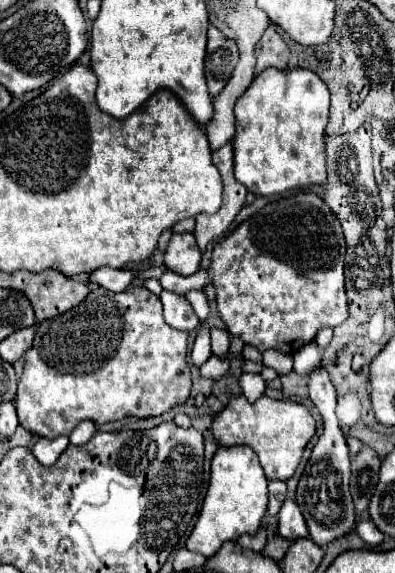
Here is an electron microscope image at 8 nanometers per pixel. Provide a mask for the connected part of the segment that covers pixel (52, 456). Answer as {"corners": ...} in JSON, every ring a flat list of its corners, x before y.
{"corners":[[66,436,54,438,54,440,40,438,40,440,34,444,32,454,34,454,34,458,36,458,42,466,52,466,52,464,58,460,58,456,66,450,68,444,70,444,70,442,68,442]]}

